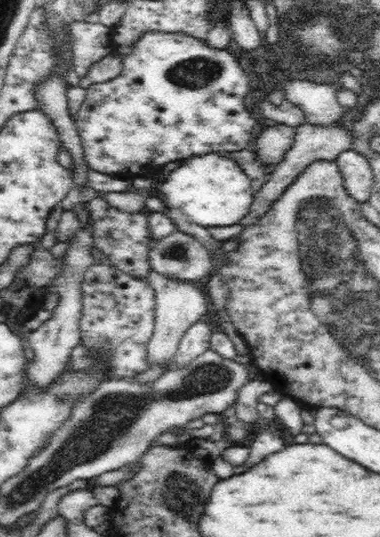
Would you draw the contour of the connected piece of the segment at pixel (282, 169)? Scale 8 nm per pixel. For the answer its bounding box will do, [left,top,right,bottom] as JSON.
[239,123,351,228]

